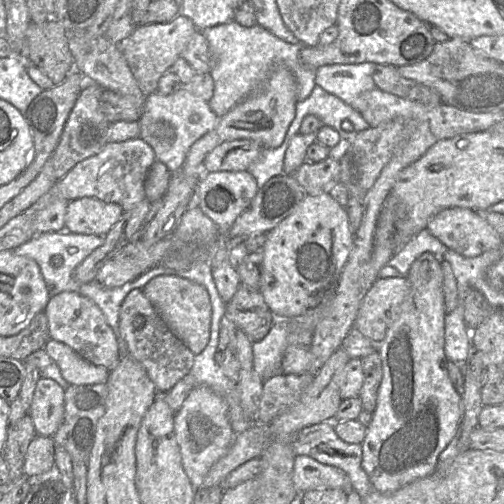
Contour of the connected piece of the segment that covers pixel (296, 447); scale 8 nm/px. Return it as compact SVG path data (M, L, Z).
M322 422L295 432L290 436L290 445L296 456L306 455L322 464L343 470L349 477L352 488L358 492L361 498L374 489L361 465L362 444L350 444L340 439L335 432L333 422Z

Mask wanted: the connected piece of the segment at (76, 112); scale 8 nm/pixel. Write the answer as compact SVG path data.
M87 82L80 91L52 154L54 176L63 178L78 162L98 153L106 142L106 131L109 122L100 109L100 98L103 88L95 82Z

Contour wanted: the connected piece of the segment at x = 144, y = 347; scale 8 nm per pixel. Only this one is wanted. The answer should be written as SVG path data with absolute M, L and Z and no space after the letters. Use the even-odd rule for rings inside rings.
M142 289L131 290L122 302L119 330L124 349L128 355L142 364L158 392L167 393L190 372L195 355L170 331Z

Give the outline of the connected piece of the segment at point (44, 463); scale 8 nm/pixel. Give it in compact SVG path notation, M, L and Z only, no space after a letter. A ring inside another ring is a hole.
M37 436L28 446L23 472L30 478L49 471L55 465L53 437Z

